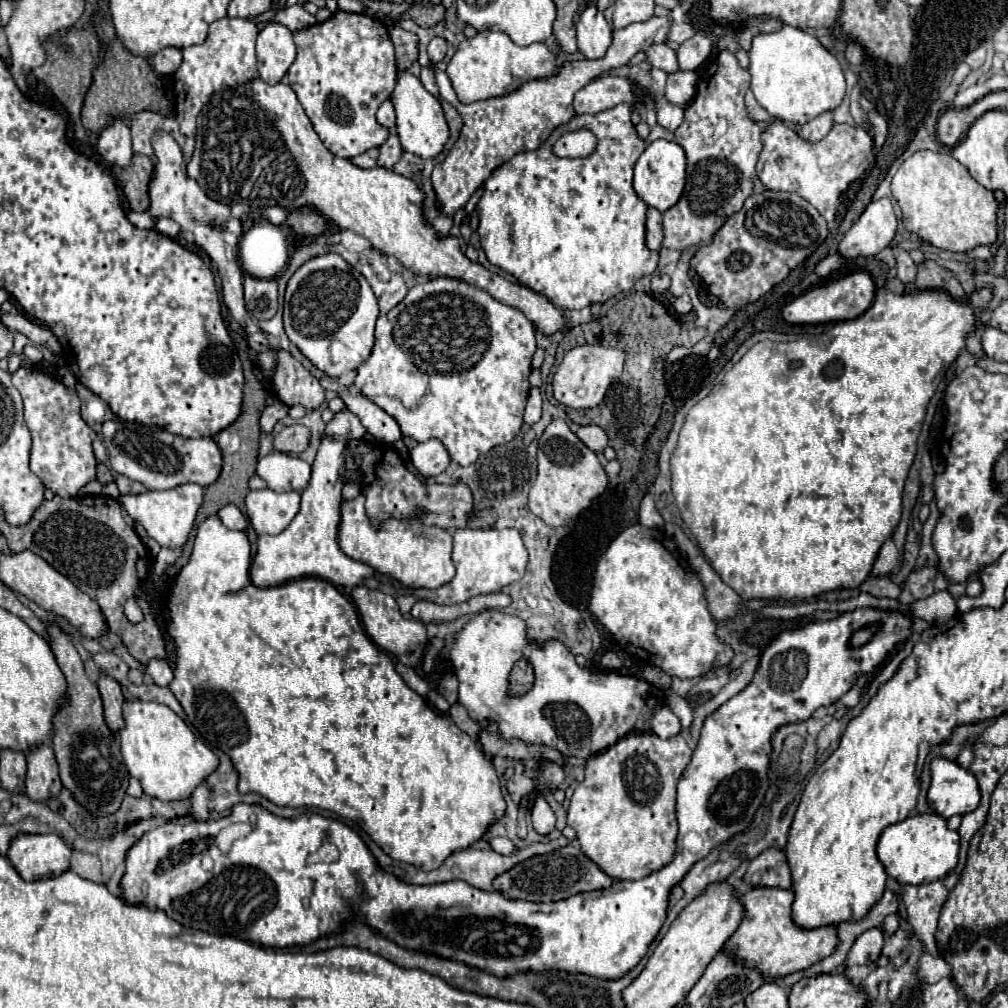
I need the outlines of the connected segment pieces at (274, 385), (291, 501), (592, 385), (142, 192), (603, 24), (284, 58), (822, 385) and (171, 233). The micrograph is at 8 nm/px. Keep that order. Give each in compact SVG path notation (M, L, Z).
M275 351L275 371L271 377L271 393L287 407L303 405L307 411L319 409L323 403L323 387L289 351Z
M261 489L261 491L249 491L245 499L245 509L253 529L259 535L261 533L277 535L297 515L299 503L301 497L295 491L277 493L273 489Z
M583 345L571 349L561 365L555 371L553 377L553 395L559 403L573 407L573 409L589 409L603 401L603 395L617 375L623 373L623 359L625 353L621 349L613 347L601 347L601 345Z
M133 155L127 169L115 169L115 179L133 211L149 209L149 183L153 179L153 161L149 157Z
M587 7L577 23L577 45L585 59L601 59L613 41L613 31L597 7Z
M267 25L257 37L257 65L259 77L265 83L279 83L295 61L293 33L279 25Z
M881 287L877 289L875 293L875 299L873 299L873 305L863 313L859 315L857 319L851 319L851 321L841 321L841 323L835 323L829 331L829 337L825 339L825 335L822 336L821 340L818 341L813 337L810 338L800 338L800 340L795 340L793 343L773 343L773 341L789 341L789 333L777 333L777 331L759 331L757 333L757 345L753 345L737 365L733 365L733 369L725 375L723 383L717 385L713 389L713 393L709 393L705 399L701 399L697 405L691 407L687 419L685 419L685 425L679 433L679 443L677 443L677 451L673 451L673 459L671 459L671 475L673 475L673 485L671 485L671 491L675 495L675 503L679 507L679 513L681 513L681 519L685 521L685 525L689 527L689 531L693 533L693 537L697 539L703 555L707 557L707 561L711 563L711 567L715 569L715 573L741 597L741 599L783 599L783 601L793 601L793 599L811 599L819 593L825 593L825 591L835 591L835 589L855 589L859 587L871 573L873 569L873 563L877 559L877 553L879 553L879 547L883 545L883 541L887 541L899 519L901 519L901 499L903 499L903 485L905 485L905 479L907 479L907 473L909 473L909 467L913 463L913 457L915 457L915 451L917 451L917 437L919 437L919 431L921 431L921 421L925 419L925 411L927 411L927 403L929 399L933 397L937 385L941 383L943 375L945 375L945 369L959 357L959 353L965 349L965 339L969 333L975 333L983 323L981 319L977 317L977 313L981 313L989 301L993 299L993 293L991 289L987 287L981 287L979 291L973 291L971 295L965 295L965 299L955 299L951 297L951 293L943 291L943 289L923 289L923 291L915 291L913 295L911 293L903 293L903 295L895 295L893 291L889 291L887 287Z
M159 219L155 229L167 237L177 237L181 235L181 227L177 227L177 223L173 223L173 219Z

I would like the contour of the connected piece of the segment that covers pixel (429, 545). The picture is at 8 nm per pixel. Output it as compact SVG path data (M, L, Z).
M359 495L353 501L343 501L341 505L341 525L339 525L339 545L355 561L371 565L375 571L403 583L403 587L413 589L437 589L449 583L455 575L455 565L451 561L451 533L439 527L427 527L421 521L397 521L389 519L379 529L371 527L365 513L365 497Z

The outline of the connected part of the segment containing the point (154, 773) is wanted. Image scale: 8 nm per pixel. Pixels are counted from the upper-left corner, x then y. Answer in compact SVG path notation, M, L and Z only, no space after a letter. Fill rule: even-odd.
M125 701L123 705L125 729L119 731L123 761L131 777L139 779L145 795L159 801L183 801L197 785L217 769L219 757L201 743L185 721L167 705L153 701Z

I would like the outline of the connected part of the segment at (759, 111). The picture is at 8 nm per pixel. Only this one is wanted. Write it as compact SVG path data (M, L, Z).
M751 91L745 93L745 107L747 107L749 119L753 119L753 121L757 121L757 123L769 123L769 121L771 121L771 117L767 115L767 111L755 101L755 97L753 97Z

